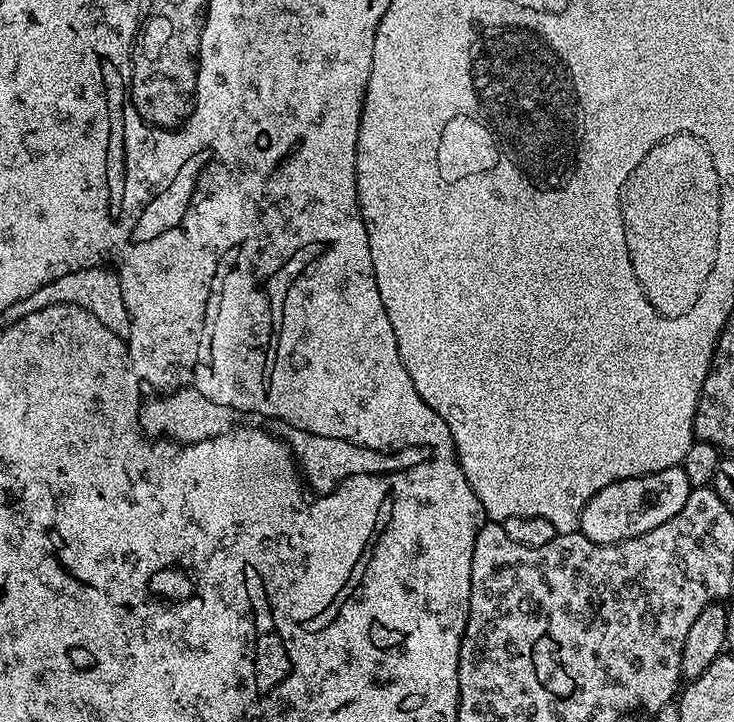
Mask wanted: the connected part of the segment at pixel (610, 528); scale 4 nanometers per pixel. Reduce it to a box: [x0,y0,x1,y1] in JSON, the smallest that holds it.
[579,465,692,544]

